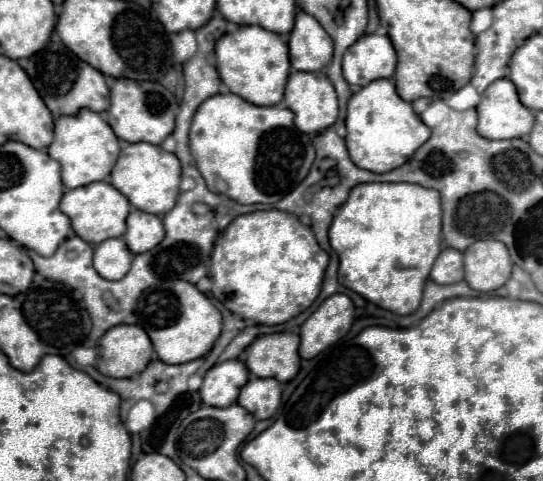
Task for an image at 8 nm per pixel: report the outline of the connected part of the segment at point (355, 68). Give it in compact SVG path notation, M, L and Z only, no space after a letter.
M365 34L343 56L343 76L351 86L367 86L379 78L391 78L397 56L389 36Z

